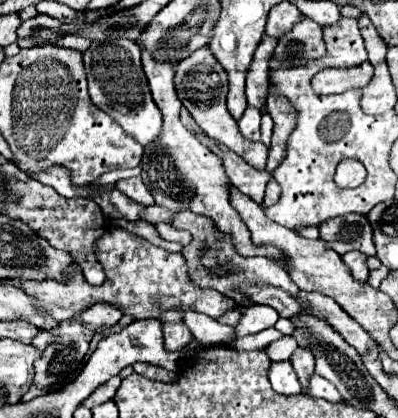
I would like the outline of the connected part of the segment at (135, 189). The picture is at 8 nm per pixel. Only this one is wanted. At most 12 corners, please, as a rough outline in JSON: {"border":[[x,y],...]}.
{"border":[[141,177],[121,179],[115,185],[129,199],[153,205]]}

